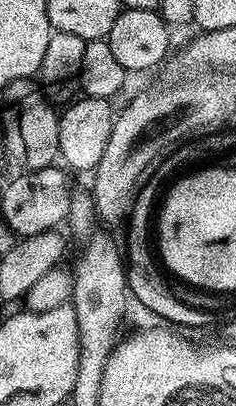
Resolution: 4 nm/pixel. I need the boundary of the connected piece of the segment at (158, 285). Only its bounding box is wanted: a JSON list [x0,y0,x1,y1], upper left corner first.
[125,178,215,328]

